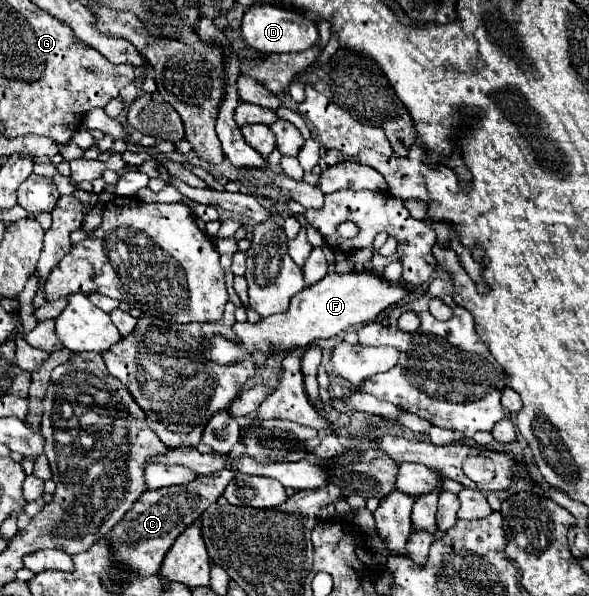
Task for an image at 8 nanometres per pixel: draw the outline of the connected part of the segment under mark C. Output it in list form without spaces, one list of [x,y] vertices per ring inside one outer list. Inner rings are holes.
[[[224,469],[212,475],[198,477],[196,481],[186,485],[172,485],[156,491],[146,491],[134,503],[132,511],[128,511],[128,515],[124,515],[124,519],[120,519],[120,523],[116,523],[116,527],[108,533],[108,539],[112,539],[112,555],[116,555],[116,563],[120,563],[124,571],[136,571],[136,575],[156,575],[164,555],[168,553],[176,537],[186,527],[196,523],[204,509],[218,501],[232,477],[234,471]]]

